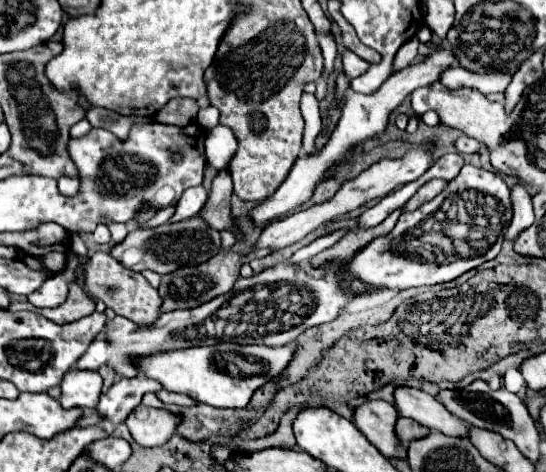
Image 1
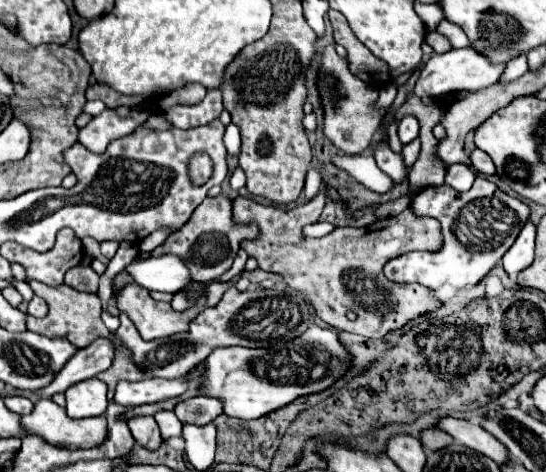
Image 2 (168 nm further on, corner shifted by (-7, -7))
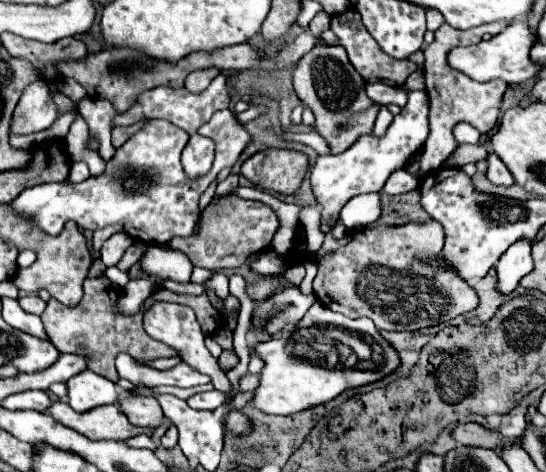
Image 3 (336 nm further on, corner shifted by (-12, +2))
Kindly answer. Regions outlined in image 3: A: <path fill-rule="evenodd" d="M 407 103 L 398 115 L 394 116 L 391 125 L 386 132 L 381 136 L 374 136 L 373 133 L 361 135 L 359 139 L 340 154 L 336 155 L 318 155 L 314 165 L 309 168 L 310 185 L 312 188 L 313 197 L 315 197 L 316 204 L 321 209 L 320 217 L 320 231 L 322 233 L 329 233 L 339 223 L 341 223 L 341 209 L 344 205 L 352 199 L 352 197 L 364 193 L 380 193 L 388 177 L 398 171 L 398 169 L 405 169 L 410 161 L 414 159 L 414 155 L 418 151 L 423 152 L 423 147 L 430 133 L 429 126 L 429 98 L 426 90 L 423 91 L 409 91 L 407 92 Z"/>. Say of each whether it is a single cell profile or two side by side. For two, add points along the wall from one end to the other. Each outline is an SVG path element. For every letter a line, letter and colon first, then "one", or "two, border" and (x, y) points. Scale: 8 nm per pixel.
A: one

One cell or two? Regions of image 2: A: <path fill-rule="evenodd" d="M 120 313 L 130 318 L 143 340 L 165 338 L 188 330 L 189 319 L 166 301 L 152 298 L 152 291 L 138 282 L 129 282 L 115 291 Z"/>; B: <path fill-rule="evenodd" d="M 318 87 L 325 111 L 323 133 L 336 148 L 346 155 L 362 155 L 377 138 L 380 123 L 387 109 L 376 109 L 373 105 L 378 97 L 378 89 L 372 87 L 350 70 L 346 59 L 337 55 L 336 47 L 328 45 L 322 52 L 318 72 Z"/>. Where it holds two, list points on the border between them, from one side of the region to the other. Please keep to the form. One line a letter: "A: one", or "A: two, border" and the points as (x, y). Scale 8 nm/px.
A: one
B: one

